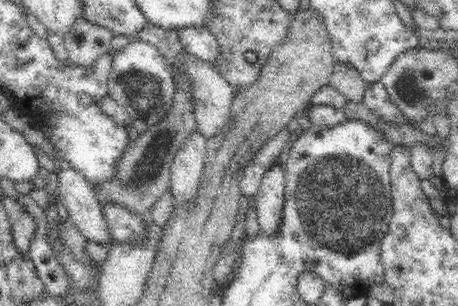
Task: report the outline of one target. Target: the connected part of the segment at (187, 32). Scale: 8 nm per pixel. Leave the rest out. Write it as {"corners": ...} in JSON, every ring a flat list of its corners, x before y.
{"corners":[[203,25,188,26,176,30,177,38,184,52,210,62,213,65,218,46,214,36]]}

